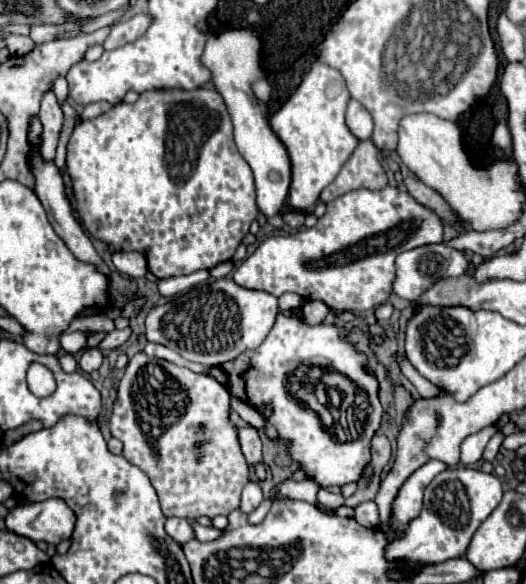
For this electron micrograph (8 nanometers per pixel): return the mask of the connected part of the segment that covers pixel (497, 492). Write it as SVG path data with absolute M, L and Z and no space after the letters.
M447 468L437 474L425 488L423 510L419 518L405 526L405 534L387 546L387 560L405 560L407 566L437 564L447 558L463 556L471 534L501 502L503 488L495 474L485 474L475 468Z

